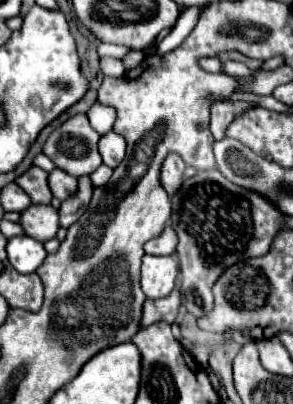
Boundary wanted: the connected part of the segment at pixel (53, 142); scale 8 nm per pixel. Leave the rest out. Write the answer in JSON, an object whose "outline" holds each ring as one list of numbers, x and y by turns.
{"outline":[[74,115,48,135,42,153,74,177,90,175,102,163,96,145,98,139,100,135,92,129,88,117]]}

